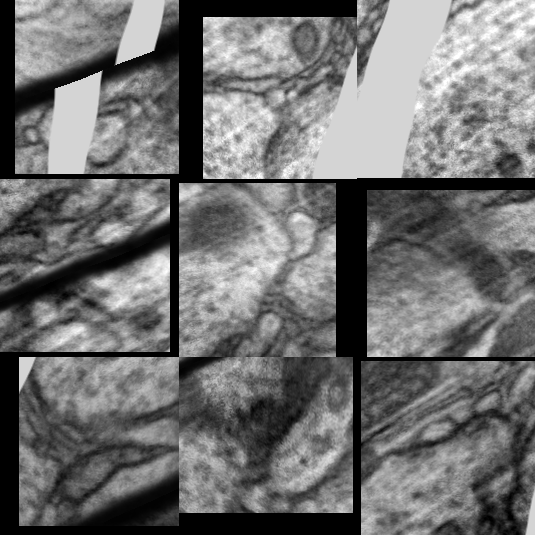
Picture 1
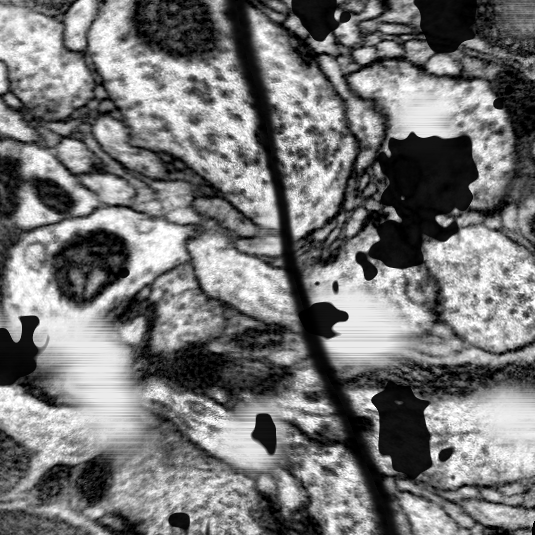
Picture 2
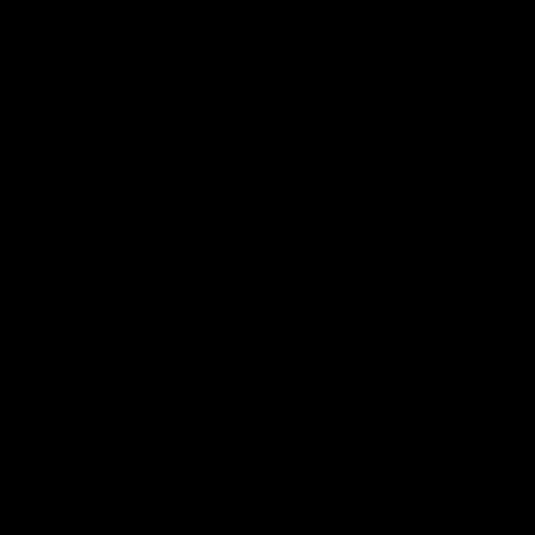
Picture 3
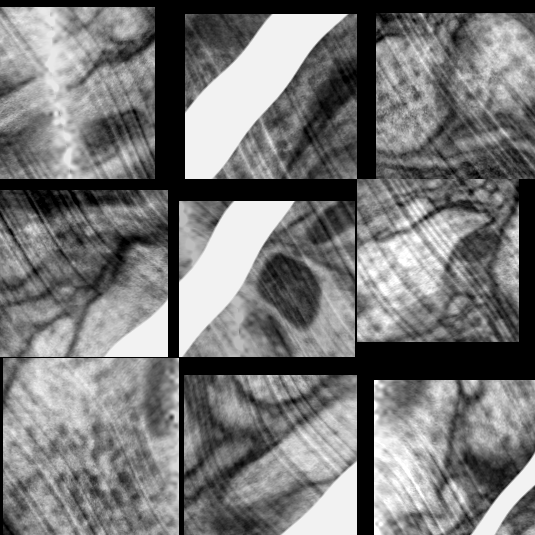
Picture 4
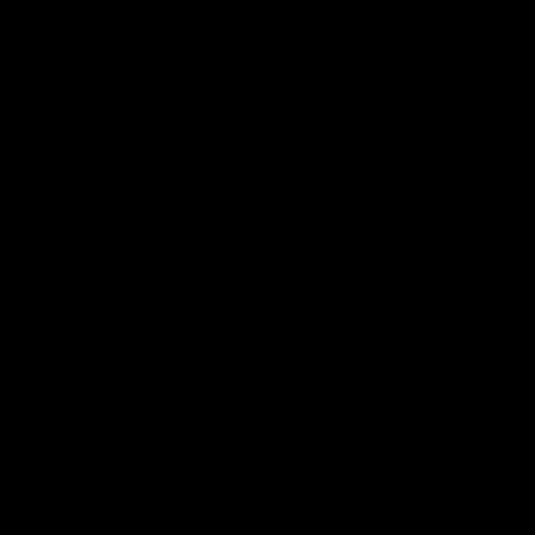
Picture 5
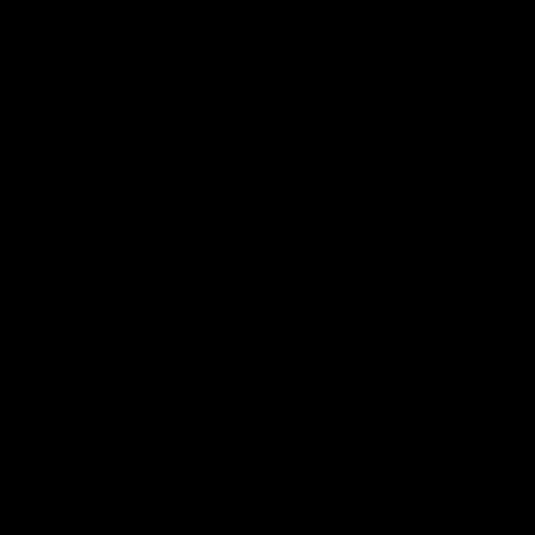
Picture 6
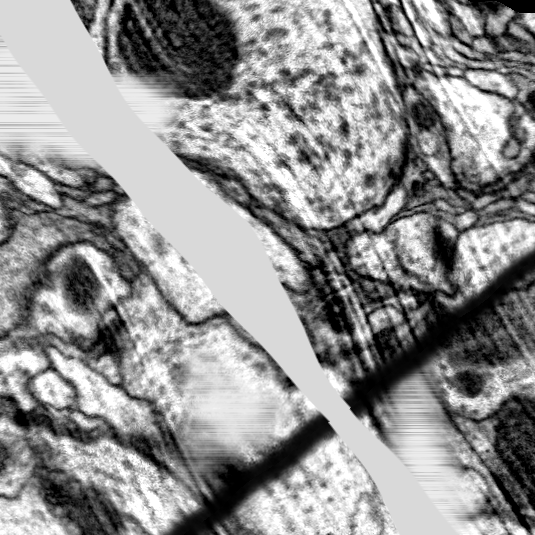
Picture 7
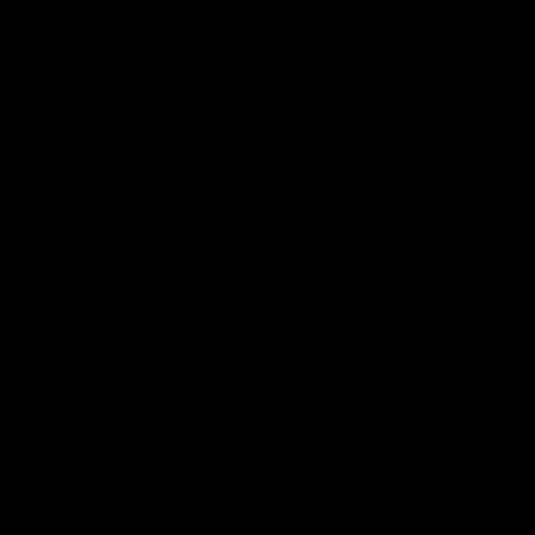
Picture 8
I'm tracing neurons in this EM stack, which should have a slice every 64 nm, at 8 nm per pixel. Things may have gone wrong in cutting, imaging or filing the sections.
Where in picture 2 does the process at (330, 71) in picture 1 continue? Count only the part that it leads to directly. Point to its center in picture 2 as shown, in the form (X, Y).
(391, 215)

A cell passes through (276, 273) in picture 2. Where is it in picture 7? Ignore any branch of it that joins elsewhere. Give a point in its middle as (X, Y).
(192, 281)

